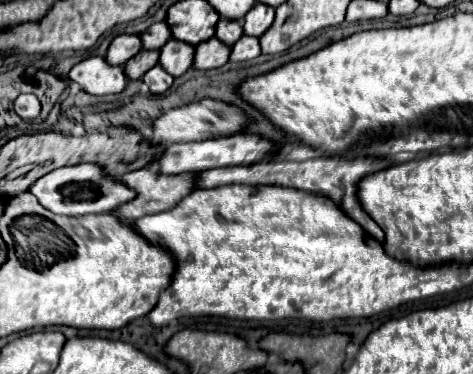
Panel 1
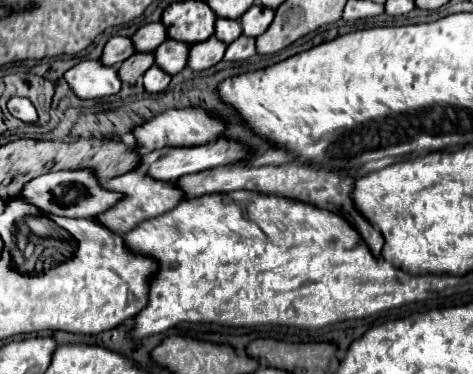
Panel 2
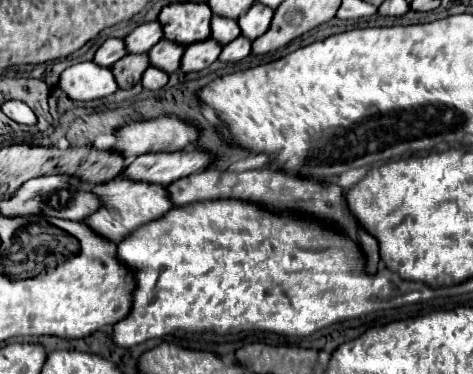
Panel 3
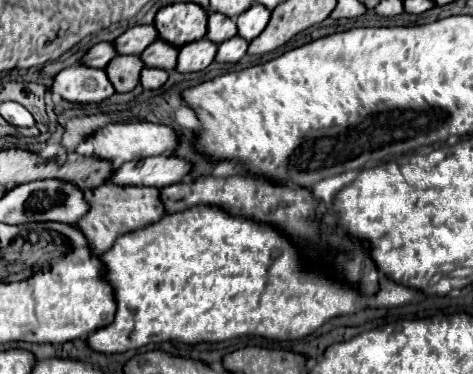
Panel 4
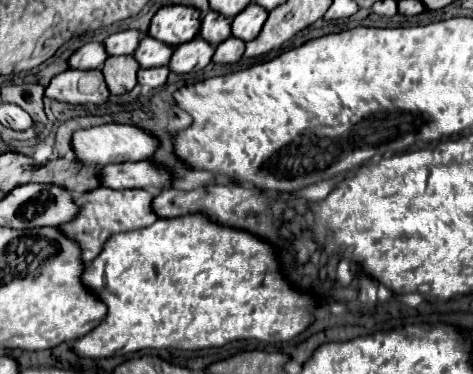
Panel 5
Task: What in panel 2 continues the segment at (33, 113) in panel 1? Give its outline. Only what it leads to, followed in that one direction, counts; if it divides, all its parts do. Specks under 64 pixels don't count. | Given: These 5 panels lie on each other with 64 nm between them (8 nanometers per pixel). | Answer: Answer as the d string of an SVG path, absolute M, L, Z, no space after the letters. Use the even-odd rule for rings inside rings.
M14 96L8 102L8 110L12 112L12 116L16 116L22 122L36 122L38 120L38 112L36 106L32 104L32 100L24 98L24 96Z

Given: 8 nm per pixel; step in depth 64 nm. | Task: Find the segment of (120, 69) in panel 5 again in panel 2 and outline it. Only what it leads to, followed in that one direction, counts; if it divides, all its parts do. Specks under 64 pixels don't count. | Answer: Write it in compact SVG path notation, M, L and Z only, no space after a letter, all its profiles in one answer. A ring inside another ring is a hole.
M138 52L122 62L122 66L118 70L120 80L124 80L128 84L136 84L150 66L154 66L154 54L140 54Z

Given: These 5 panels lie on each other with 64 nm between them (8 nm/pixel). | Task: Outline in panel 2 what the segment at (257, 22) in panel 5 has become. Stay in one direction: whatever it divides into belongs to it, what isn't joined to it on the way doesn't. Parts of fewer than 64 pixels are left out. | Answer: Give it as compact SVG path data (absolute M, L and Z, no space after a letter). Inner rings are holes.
M254 4L252 8L248 8L248 12L242 16L242 32L246 36L260 36L262 32L266 32L266 28L272 24L274 20L274 10L266 8L262 4Z

